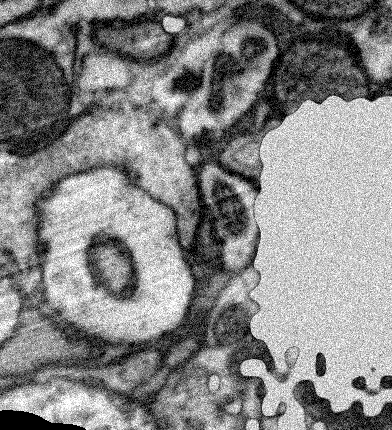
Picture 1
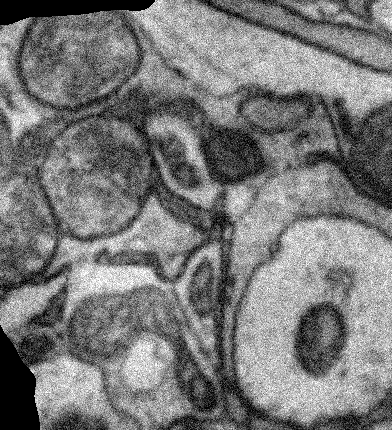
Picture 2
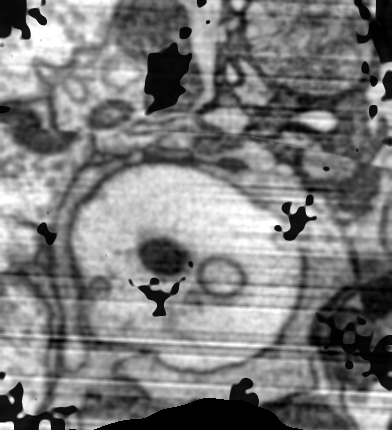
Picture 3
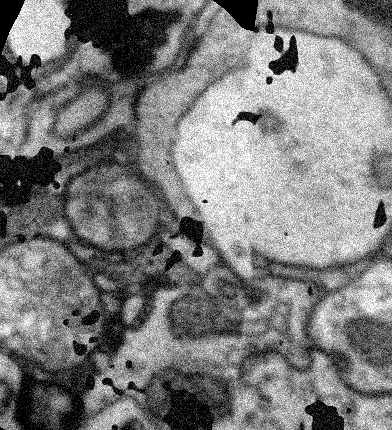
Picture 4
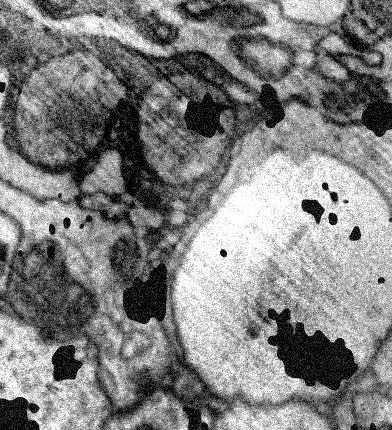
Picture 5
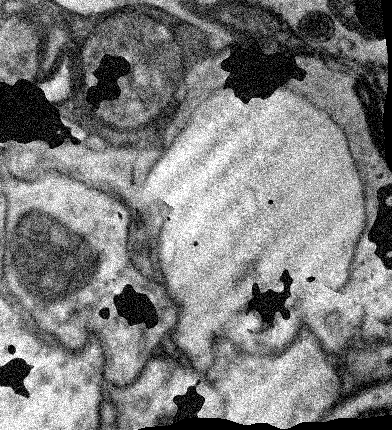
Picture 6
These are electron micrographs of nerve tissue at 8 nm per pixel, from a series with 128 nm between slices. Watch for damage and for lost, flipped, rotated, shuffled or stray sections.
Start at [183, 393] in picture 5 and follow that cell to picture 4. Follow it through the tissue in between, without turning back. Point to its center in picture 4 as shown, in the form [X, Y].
[332, 279]

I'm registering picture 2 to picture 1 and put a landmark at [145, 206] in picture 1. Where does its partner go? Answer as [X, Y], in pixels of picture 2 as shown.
[281, 278]

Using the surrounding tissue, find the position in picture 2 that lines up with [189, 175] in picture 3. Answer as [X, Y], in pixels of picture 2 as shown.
[239, 322]

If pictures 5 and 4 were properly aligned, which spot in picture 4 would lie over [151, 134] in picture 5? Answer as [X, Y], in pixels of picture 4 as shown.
[102, 237]

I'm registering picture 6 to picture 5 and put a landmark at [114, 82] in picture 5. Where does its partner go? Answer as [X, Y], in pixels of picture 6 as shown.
[55, 31]

